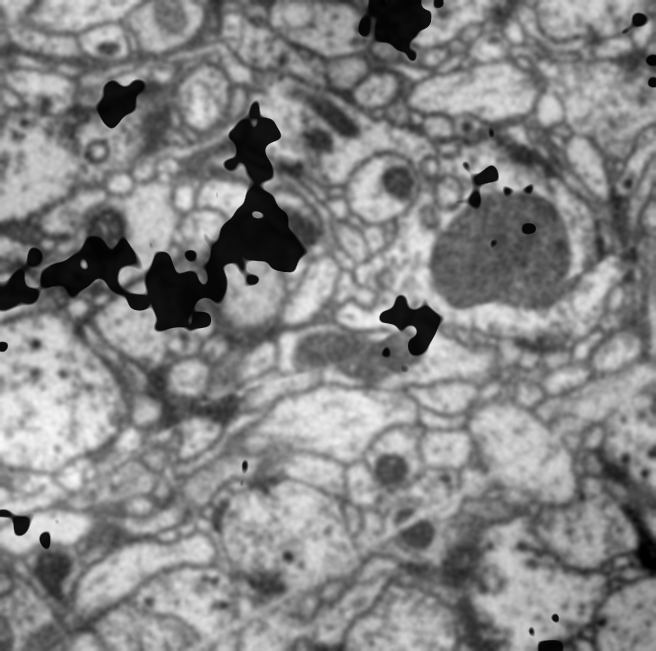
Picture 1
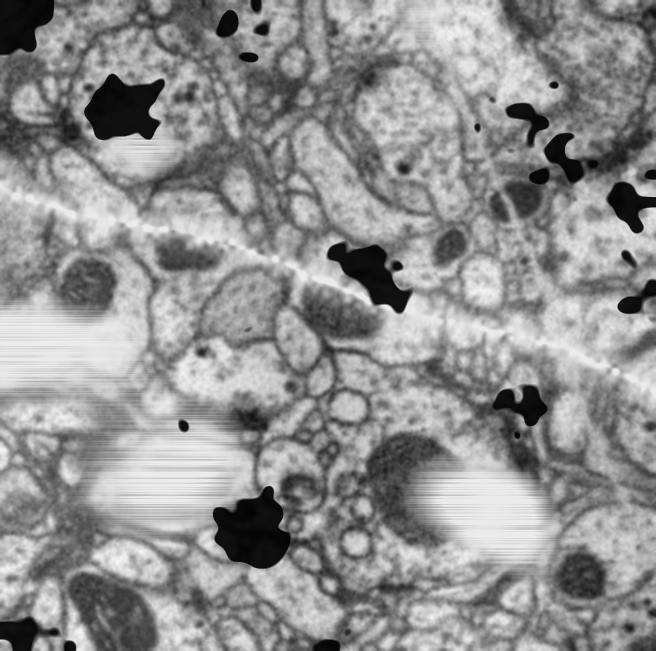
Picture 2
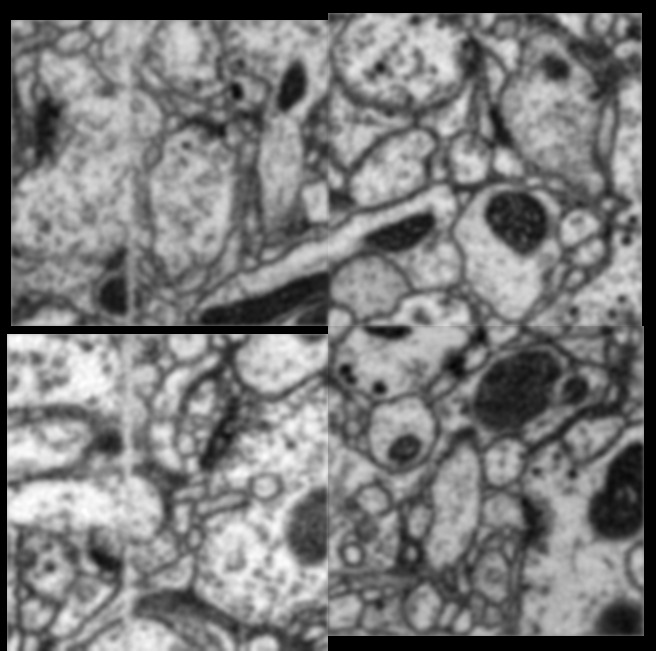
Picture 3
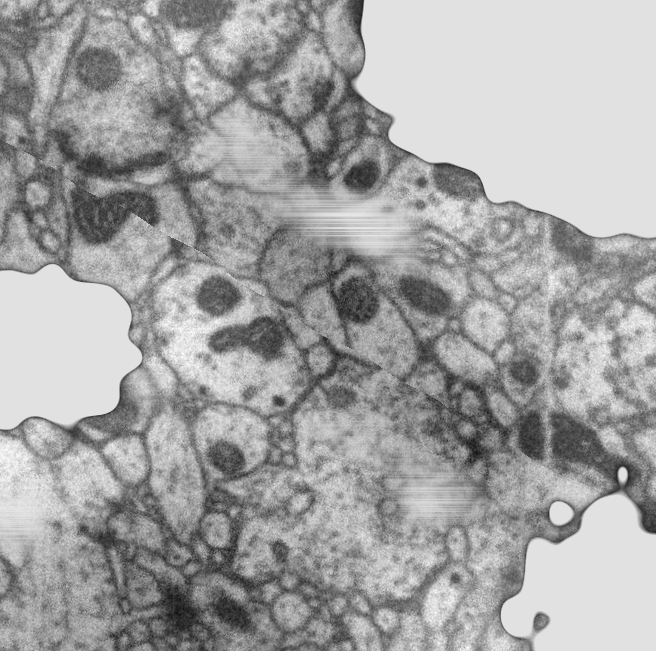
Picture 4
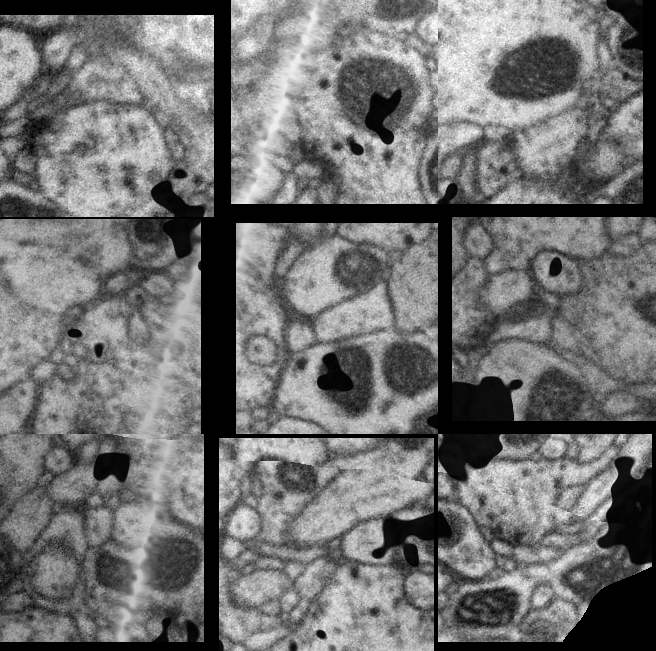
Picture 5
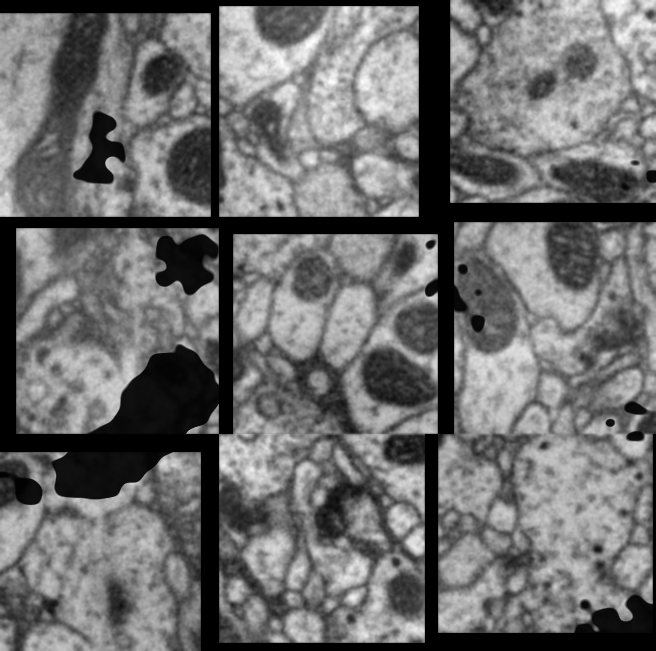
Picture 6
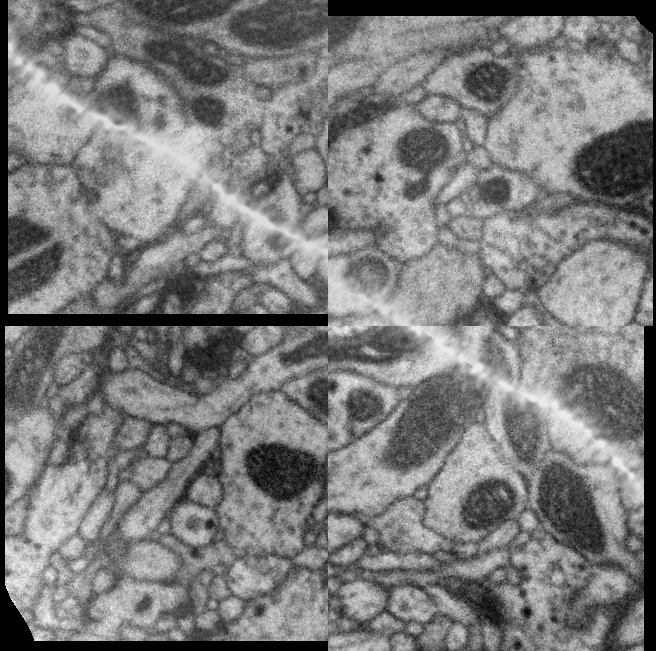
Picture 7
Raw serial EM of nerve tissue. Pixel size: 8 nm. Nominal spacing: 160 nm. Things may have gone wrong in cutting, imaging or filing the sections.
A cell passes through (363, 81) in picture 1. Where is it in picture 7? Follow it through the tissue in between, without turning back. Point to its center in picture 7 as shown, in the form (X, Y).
(328, 535)

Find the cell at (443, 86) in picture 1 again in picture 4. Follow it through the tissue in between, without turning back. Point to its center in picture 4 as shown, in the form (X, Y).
(174, 479)

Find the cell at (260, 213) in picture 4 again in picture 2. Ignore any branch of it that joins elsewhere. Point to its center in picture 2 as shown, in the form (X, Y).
(184, 279)

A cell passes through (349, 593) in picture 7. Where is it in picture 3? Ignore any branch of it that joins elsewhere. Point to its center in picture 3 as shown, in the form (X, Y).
(587, 438)

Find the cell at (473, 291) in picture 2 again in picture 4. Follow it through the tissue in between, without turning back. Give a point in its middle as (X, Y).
(482, 322)

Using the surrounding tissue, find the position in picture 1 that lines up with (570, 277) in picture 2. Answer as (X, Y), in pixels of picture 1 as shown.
(504, 497)

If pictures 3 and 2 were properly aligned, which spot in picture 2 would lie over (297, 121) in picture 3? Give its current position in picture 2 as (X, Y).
(283, 107)

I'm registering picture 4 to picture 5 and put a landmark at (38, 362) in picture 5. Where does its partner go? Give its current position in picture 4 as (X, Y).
(463, 531)

